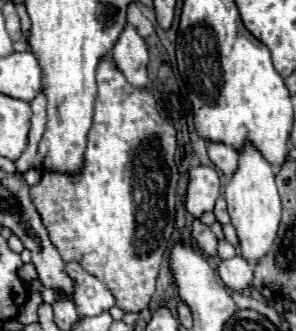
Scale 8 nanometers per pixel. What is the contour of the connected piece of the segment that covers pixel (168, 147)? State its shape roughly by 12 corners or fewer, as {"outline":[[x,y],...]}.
{"outline":[[100,59],[84,167],[30,187],[126,313],[174,229],[176,131]]}

